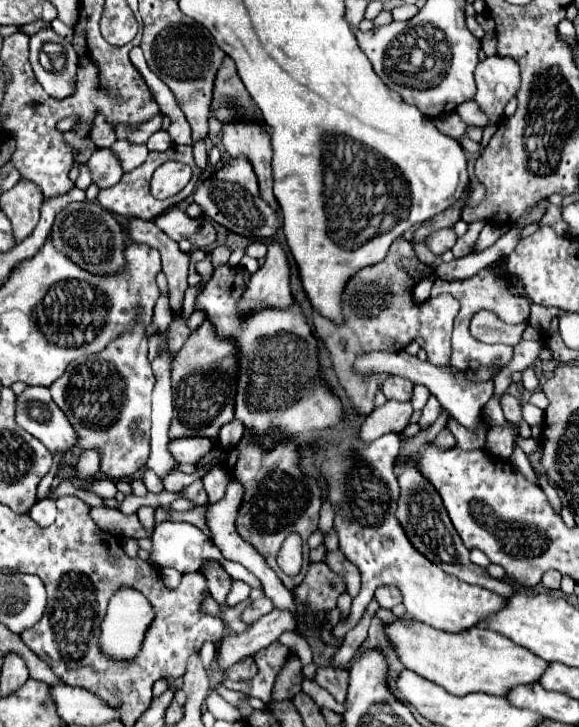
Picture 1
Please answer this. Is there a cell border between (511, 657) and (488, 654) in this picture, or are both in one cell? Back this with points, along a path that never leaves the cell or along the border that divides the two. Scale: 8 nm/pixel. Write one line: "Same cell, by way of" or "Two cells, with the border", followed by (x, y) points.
Same cell, by way of (500, 659)

